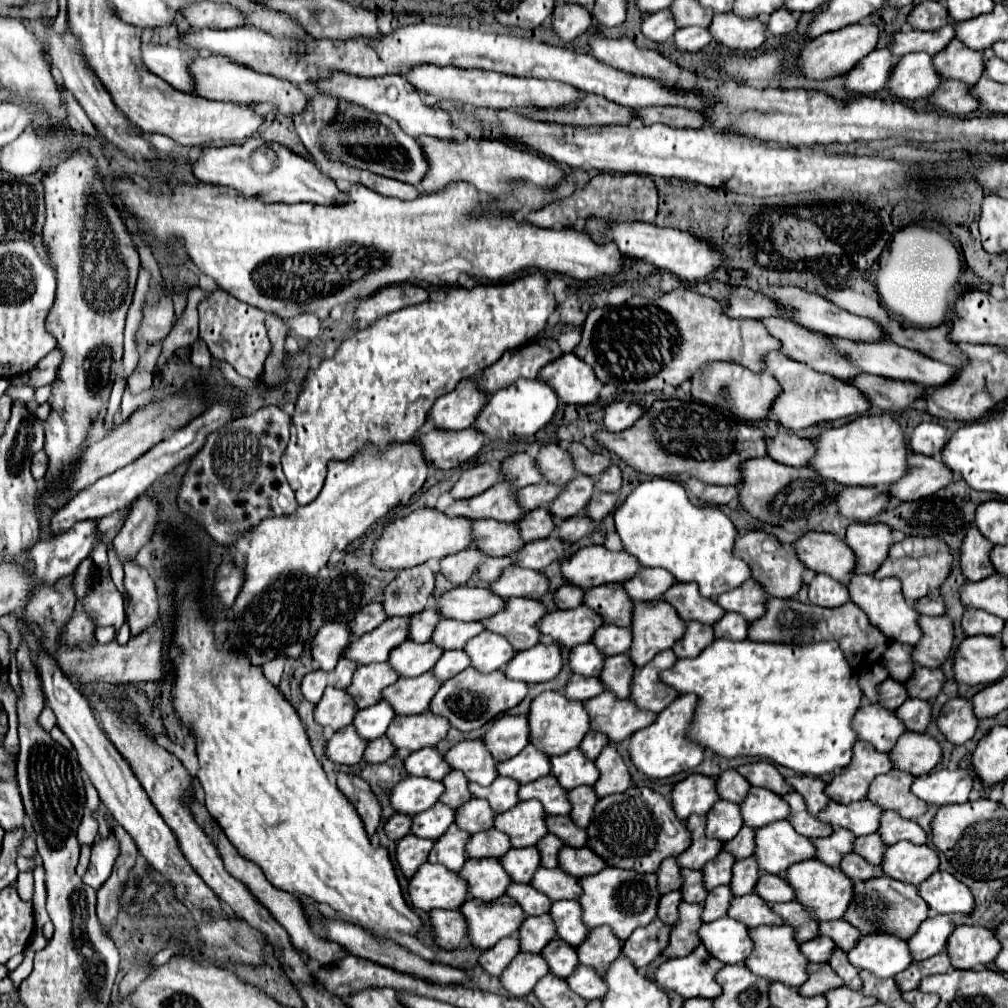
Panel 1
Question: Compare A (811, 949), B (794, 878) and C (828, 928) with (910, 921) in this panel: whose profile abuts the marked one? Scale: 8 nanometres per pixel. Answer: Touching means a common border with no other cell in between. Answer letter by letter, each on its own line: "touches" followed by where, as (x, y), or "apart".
A: apart
B: touches (851, 900)
C: touches (853, 925)

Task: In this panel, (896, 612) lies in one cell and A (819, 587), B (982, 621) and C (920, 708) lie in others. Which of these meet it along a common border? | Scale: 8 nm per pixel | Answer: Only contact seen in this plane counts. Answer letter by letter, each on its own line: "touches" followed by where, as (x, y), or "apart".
A: touches (848, 591)
B: apart
C: apart

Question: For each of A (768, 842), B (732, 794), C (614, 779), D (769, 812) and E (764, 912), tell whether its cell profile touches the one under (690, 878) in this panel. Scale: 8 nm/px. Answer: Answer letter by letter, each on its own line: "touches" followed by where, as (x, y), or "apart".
A: apart
B: apart
C: apart
D: apart
E: apart

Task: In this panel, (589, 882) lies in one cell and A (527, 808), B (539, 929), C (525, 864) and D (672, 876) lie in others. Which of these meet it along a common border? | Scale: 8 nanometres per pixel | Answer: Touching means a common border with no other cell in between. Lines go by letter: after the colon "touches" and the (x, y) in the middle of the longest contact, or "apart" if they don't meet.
A: apart
B: apart
C: apart
D: touches (658, 884)

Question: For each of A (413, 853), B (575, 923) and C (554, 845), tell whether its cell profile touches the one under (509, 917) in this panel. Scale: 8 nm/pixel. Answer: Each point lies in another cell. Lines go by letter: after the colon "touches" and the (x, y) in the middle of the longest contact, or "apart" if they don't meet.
A: apart
B: apart
C: apart

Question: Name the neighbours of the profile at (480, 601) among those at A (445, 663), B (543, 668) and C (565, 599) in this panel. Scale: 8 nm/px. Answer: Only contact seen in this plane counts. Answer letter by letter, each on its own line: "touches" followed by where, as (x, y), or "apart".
A: apart
B: apart
C: apart

